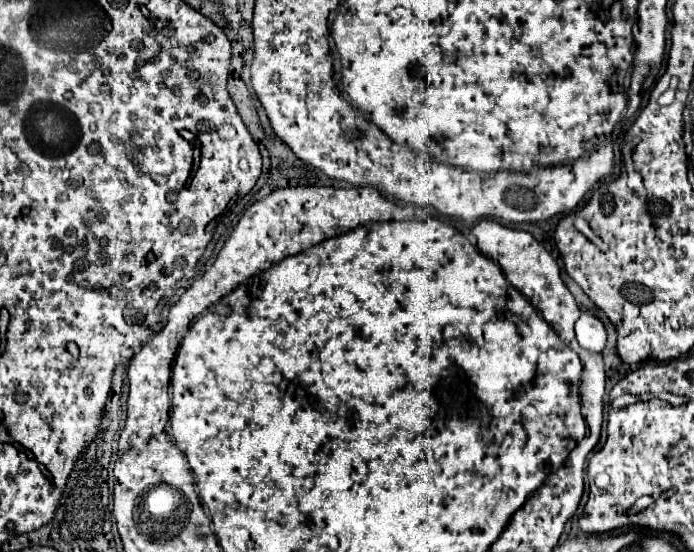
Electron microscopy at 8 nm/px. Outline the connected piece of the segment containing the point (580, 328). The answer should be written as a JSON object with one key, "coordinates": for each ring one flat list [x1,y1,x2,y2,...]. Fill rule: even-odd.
{"coordinates":[[582,314,576,322,576,338,578,344,588,350,588,352,602,352,606,346,606,330,604,324,592,316,592,314]]}

